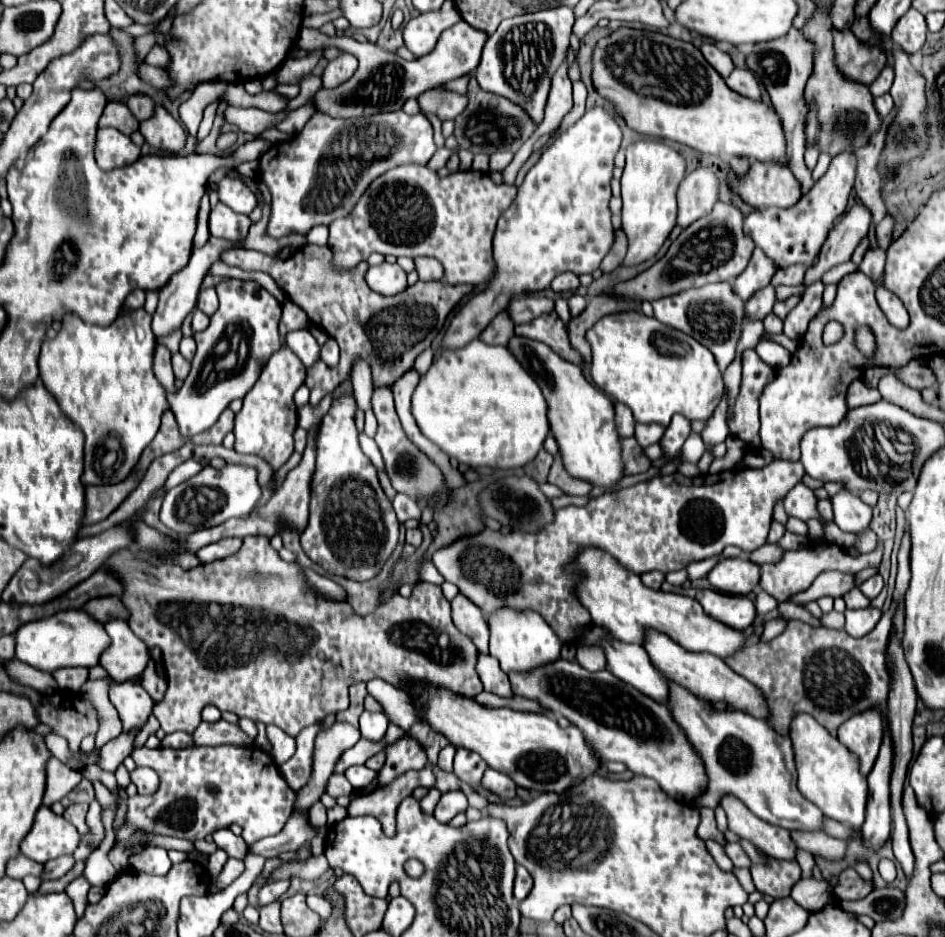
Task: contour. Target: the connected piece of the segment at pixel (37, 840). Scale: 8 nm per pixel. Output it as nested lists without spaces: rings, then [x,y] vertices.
[[[39,807],[31,831],[21,841],[21,853],[37,863],[71,855],[79,845],[79,833],[65,817],[55,815],[49,807]]]

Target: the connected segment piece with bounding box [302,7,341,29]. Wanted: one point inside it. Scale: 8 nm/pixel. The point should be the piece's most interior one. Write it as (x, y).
(316, 21)

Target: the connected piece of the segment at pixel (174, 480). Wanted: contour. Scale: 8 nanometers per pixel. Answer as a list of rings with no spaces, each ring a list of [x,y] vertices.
[[[187,459],[185,463],[181,463],[179,467],[175,467],[175,469],[169,473],[167,481],[163,483],[163,489],[169,491],[169,489],[173,489],[175,485],[179,485],[179,483],[191,479],[191,477],[197,475],[199,471],[201,471],[201,463],[197,463],[197,461],[193,461],[193,459]]]

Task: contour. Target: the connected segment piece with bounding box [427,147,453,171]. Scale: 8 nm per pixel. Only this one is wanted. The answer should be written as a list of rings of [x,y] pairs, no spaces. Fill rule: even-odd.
[[[443,147],[443,149],[437,149],[437,153],[435,153],[435,155],[429,159],[427,167],[429,167],[429,169],[433,169],[433,171],[441,169],[441,167],[447,163],[447,159],[451,157],[451,153],[453,153],[453,151],[449,151],[447,147]]]

